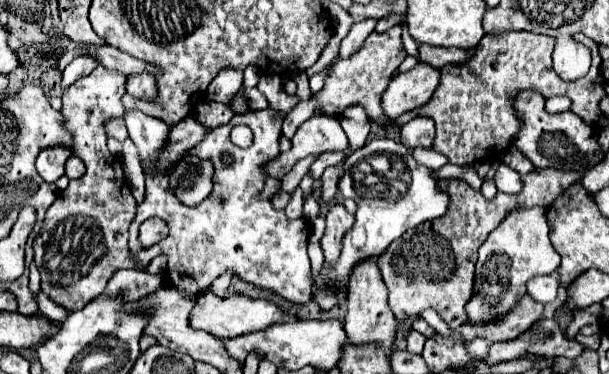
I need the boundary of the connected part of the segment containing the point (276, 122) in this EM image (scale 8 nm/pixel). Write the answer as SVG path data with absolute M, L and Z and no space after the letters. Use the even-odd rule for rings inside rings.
M273 109L235 115L227 125L209 131L205 139L191 149L193 155L199 155L199 159L210 159L215 165L215 189L199 207L189 209L175 201L175 195L167 189L167 171L145 177L145 201L137 205L137 215L129 229L129 245L139 261L139 269L145 269L153 257L165 253L169 257L167 283L183 293L203 293L225 269L231 269L243 281L269 289L293 303L307 303L313 297L311 265L307 257L307 223L303 219L289 221L285 211L273 209L271 201L261 201L255 197L265 181L263 173L259 173L259 165L279 155L281 119L283 113ZM235 125L251 127L251 147L239 149L231 143L229 133ZM229 153L233 153L233 157L225 167L222 157ZM149 217L167 221L169 235L151 247L143 247L139 241L139 227Z

